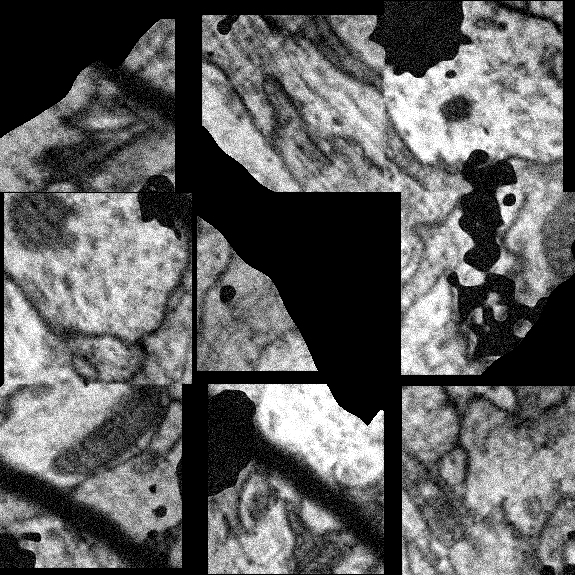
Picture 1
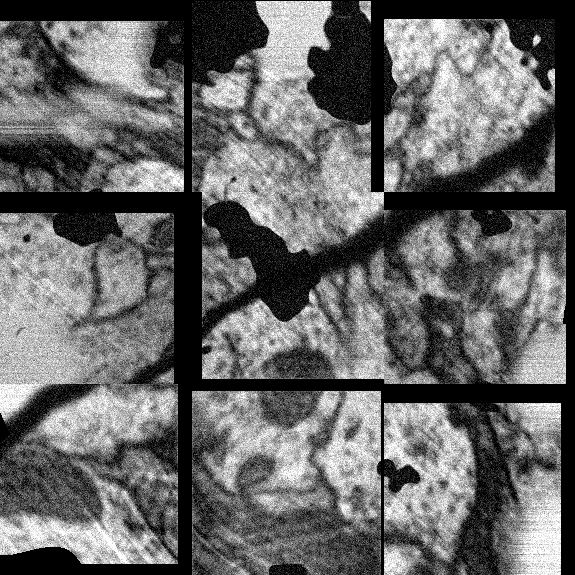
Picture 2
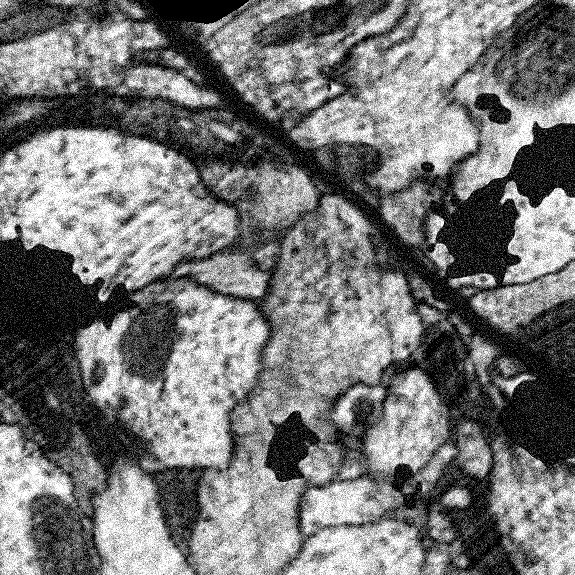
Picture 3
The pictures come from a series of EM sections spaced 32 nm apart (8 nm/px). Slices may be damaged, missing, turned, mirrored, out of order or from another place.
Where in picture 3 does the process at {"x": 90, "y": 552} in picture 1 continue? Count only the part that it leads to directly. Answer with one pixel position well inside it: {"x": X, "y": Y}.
{"x": 167, "y": 375}

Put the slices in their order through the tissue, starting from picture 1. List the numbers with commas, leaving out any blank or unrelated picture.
1, 2, 3

